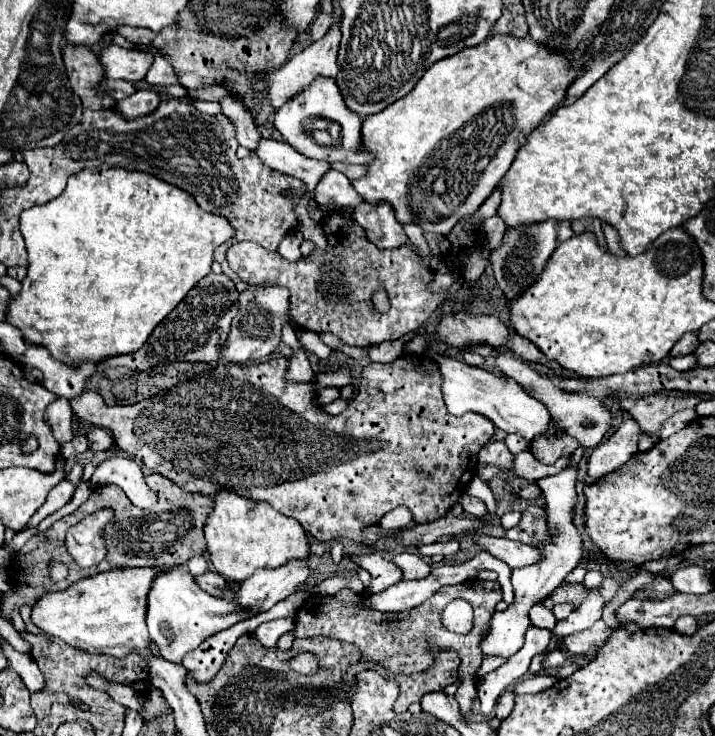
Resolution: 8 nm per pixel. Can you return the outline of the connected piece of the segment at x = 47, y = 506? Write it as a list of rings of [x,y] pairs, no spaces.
[[[59,482],[59,484],[49,492],[45,504],[43,504],[35,514],[33,514],[33,518],[29,520],[27,526],[37,526],[39,522],[43,521],[45,516],[49,516],[49,514],[61,510],[61,508],[63,508],[71,498],[73,498],[77,486],[79,486],[79,484],[73,484],[73,482]]]

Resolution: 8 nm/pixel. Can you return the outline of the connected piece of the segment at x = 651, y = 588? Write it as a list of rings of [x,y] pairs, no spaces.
[[[657,574],[657,576],[653,576],[651,584],[639,588],[633,594],[633,598],[637,598],[637,600],[665,600],[665,598],[673,596],[675,592],[677,590],[673,588],[671,578],[667,574]]]

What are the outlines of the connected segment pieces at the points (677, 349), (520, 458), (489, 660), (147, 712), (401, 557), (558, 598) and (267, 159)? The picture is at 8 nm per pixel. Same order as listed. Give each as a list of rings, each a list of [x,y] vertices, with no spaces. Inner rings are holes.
[[[685,334],[675,346],[673,346],[673,352],[671,352],[671,356],[675,358],[675,356],[685,356],[685,354],[691,354],[695,348],[699,346],[699,342],[697,342],[697,338],[693,336],[693,334]]]
[[[525,450],[525,452],[513,456],[513,468],[509,468],[507,474],[517,476],[517,478],[525,478],[529,482],[535,482],[543,476],[557,474],[557,470],[561,470],[565,464],[567,464],[567,458],[559,458],[553,466],[545,466],[545,464],[537,462],[529,450]]]
[[[486,657],[483,658],[483,663],[481,665],[481,668],[479,668],[477,672],[477,678],[482,678],[487,673],[491,672],[492,670],[495,670],[496,668],[500,667],[504,663],[506,663],[507,659],[502,657]]]
[[[153,688],[153,692],[149,692],[147,704],[143,704],[143,708],[141,708],[141,716],[143,716],[145,720],[151,720],[153,716],[157,716],[157,714],[161,714],[161,712],[165,712],[165,710],[167,710],[167,702],[163,700],[161,690]]]
[[[415,552],[397,554],[393,558],[393,562],[399,564],[399,568],[403,570],[405,580],[421,580],[421,578],[427,578],[431,574],[431,566]]]
[[[583,582],[581,584],[561,584],[553,594],[549,594],[549,598],[541,600],[539,604],[545,606],[547,610],[553,610],[555,604],[563,604],[563,602],[571,602],[575,608],[579,608],[589,592],[591,590]]]
[[[261,138],[255,154],[259,156],[259,160],[265,166],[303,180],[307,184],[309,192],[315,190],[321,176],[329,170],[327,162],[305,158],[303,154],[295,152],[287,142],[279,142],[279,140]]]

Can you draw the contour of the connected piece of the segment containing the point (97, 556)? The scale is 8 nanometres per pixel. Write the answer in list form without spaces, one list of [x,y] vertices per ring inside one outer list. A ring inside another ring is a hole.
[[[103,508],[67,530],[67,552],[81,568],[97,566],[107,556],[103,530],[115,520],[115,512]]]

